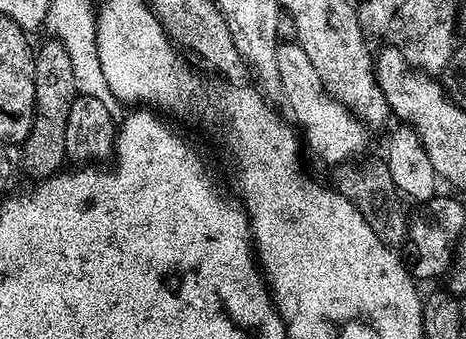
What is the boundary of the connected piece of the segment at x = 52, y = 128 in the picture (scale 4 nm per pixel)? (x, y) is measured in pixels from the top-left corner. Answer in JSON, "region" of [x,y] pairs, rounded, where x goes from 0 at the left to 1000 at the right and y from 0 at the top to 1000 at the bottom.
{"region":[[[101,109],[90,139],[73,147],[73,351],[69,389],[60,389],[54,419],[45,422],[47,490],[73,522],[73,531],[105,525],[127,510],[133,478],[144,475],[137,437],[137,378],[146,366],[146,330],[161,289],[170,286],[163,236],[155,227],[155,177],[146,168],[146,142],[122,112]]]}

